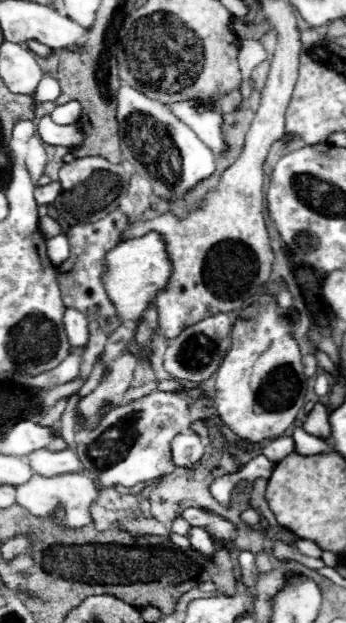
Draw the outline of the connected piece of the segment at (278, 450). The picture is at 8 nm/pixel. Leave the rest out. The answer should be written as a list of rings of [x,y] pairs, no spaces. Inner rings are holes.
[[[281,436],[281,438],[275,438],[271,444],[267,444],[267,448],[263,448],[265,456],[271,460],[271,462],[281,462],[285,456],[293,454],[295,452],[295,442],[291,436]]]

